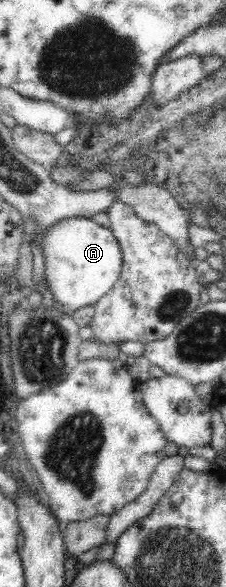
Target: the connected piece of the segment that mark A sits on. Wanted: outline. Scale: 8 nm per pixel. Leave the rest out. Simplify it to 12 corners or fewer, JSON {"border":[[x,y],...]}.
{"border":[[88,218],[44,229],[45,279],[74,311],[120,276],[110,229]]}

